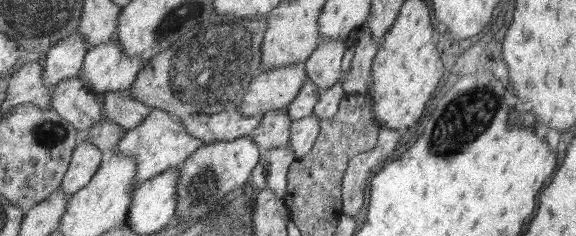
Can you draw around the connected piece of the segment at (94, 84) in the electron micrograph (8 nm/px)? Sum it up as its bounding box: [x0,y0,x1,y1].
[78,38,146,95]

